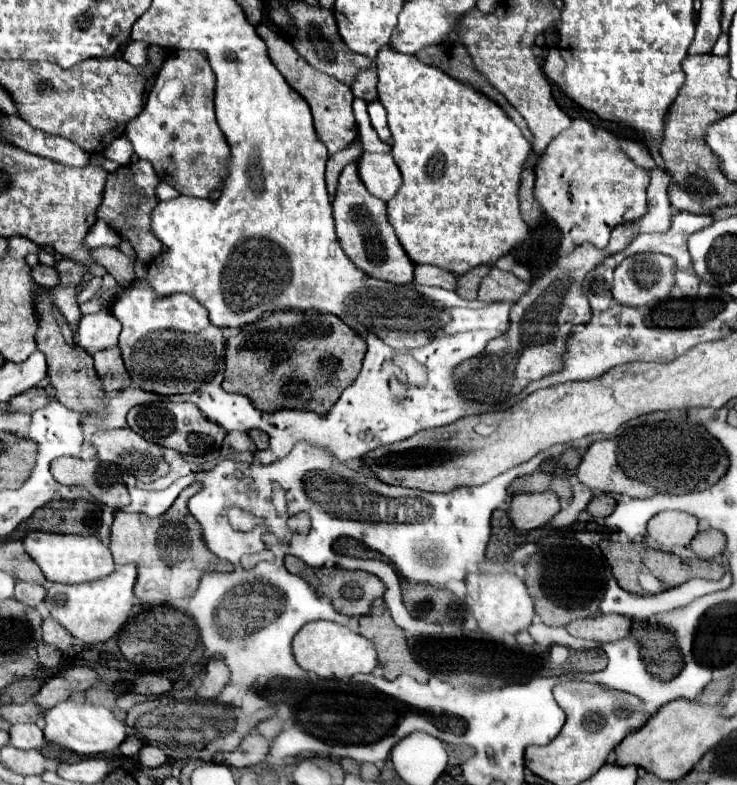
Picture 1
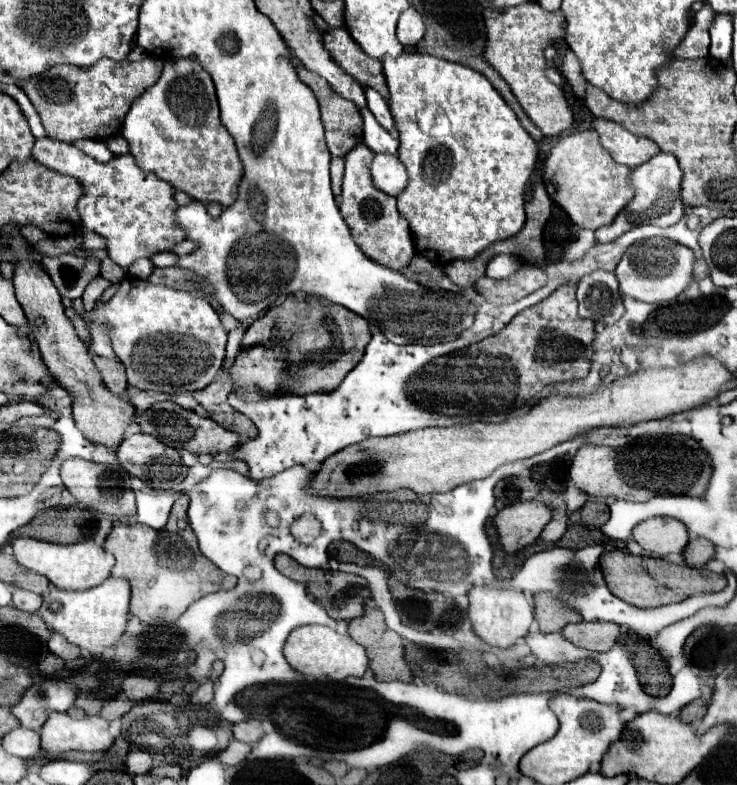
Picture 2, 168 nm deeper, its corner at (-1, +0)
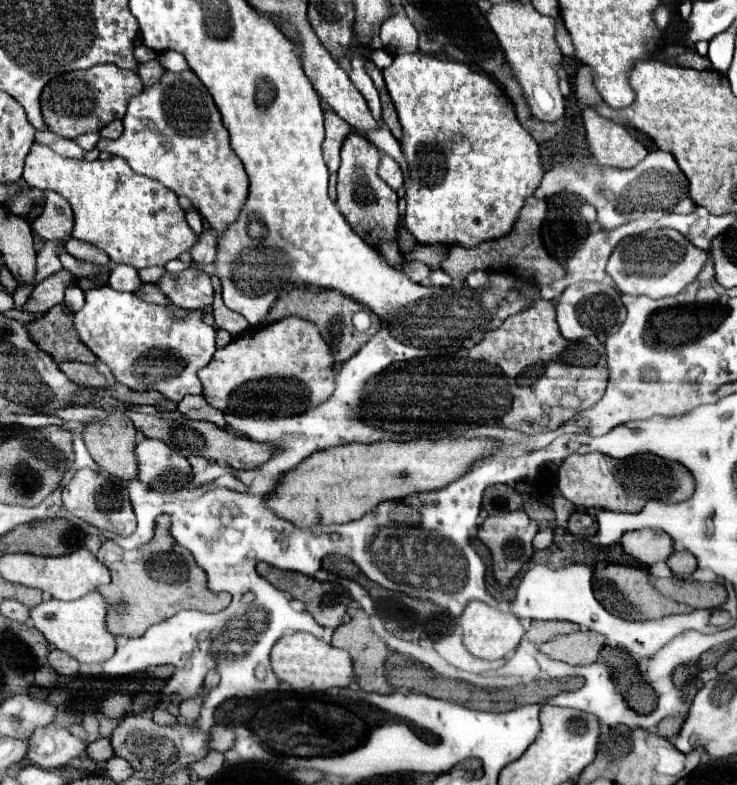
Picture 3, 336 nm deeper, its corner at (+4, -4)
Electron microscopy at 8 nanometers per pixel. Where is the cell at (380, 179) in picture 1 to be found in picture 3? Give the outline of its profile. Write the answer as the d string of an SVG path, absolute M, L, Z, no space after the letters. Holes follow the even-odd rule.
M387 154L381 156L379 176L381 176L381 178L383 178L383 180L393 188L393 190L403 188L403 172L401 172L399 164L397 164L391 156L387 156Z

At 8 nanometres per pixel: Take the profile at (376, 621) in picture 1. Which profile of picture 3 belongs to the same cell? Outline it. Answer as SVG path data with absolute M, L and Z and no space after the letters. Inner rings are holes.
M349 608L349 616L351 620L347 624L341 624L333 638L331 638L331 646L335 648L343 648L349 652L351 660L353 660L353 668L355 668L355 676L357 676L357 684L361 690L365 692L379 692L379 694L389 694L393 688L389 686L385 672L383 672L383 664L385 658L389 654L387 646L383 640L379 640L379 636L369 628L369 616L361 610L361 608Z

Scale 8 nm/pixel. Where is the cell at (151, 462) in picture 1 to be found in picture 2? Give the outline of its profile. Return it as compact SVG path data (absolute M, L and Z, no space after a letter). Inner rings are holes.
M148 434L126 436L120 444L120 448L116 450L116 458L124 470L128 470L132 476L144 480L150 488L172 488L186 476L186 466L182 464L180 454L174 448L162 444L160 440L156 440L154 436L148 436Z

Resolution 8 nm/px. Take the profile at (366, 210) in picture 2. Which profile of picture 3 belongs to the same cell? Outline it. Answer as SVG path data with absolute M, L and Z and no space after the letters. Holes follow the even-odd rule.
M351 132L341 146L341 168L337 180L337 206L351 228L371 246L379 246L381 240L393 240L397 234L397 192L391 190L377 174L379 150L361 134Z

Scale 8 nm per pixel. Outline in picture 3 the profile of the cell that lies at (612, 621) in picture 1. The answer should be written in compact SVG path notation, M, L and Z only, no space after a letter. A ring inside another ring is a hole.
M575 632L565 636L555 636L549 642L541 644L539 650L559 662L571 666L587 666L599 658L599 650L603 648L605 638L595 632Z

